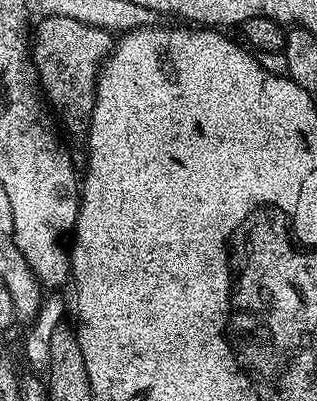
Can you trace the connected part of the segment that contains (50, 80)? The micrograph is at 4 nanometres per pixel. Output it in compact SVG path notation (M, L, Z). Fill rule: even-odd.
M43 17L40 25L33 29L31 39L31 62L39 76L39 87L52 110L59 112L59 117L67 125L82 130L90 122L91 112L95 106L95 82L99 70L113 49L113 37L106 29L98 29L85 23L77 23L77 19L64 17Z

